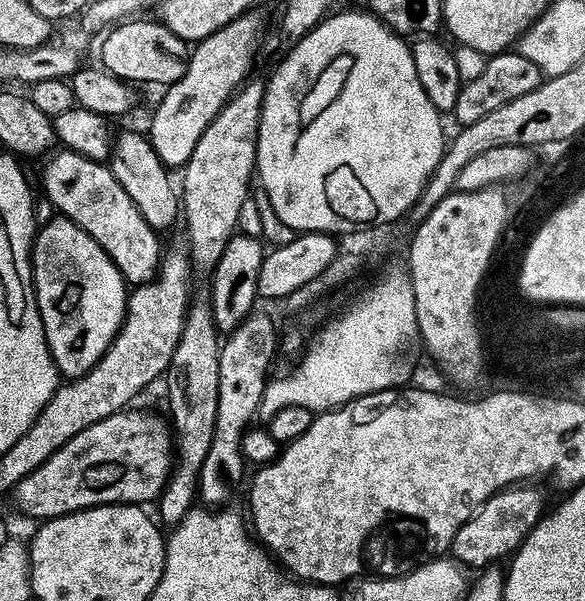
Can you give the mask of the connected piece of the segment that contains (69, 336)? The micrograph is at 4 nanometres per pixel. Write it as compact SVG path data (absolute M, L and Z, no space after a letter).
M66 217L54 218L42 229L40 226L33 239L33 290L53 365L62 378L72 379L91 371L121 330L127 282L107 251L87 231Z

